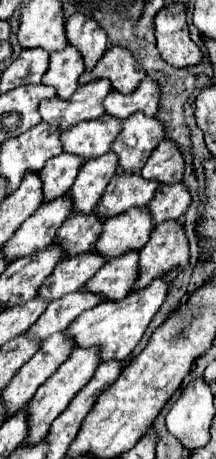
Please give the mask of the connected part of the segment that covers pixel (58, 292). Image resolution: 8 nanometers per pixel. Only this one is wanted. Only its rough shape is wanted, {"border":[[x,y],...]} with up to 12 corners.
{"border":[[96,255],[64,259],[38,295],[52,303],[80,291],[102,267]]}

